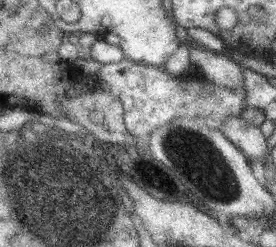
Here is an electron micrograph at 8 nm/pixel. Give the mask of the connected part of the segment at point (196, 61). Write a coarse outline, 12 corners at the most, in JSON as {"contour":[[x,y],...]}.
{"contour":[[201,46],[191,47],[188,63],[215,86],[244,85],[242,68]]}

